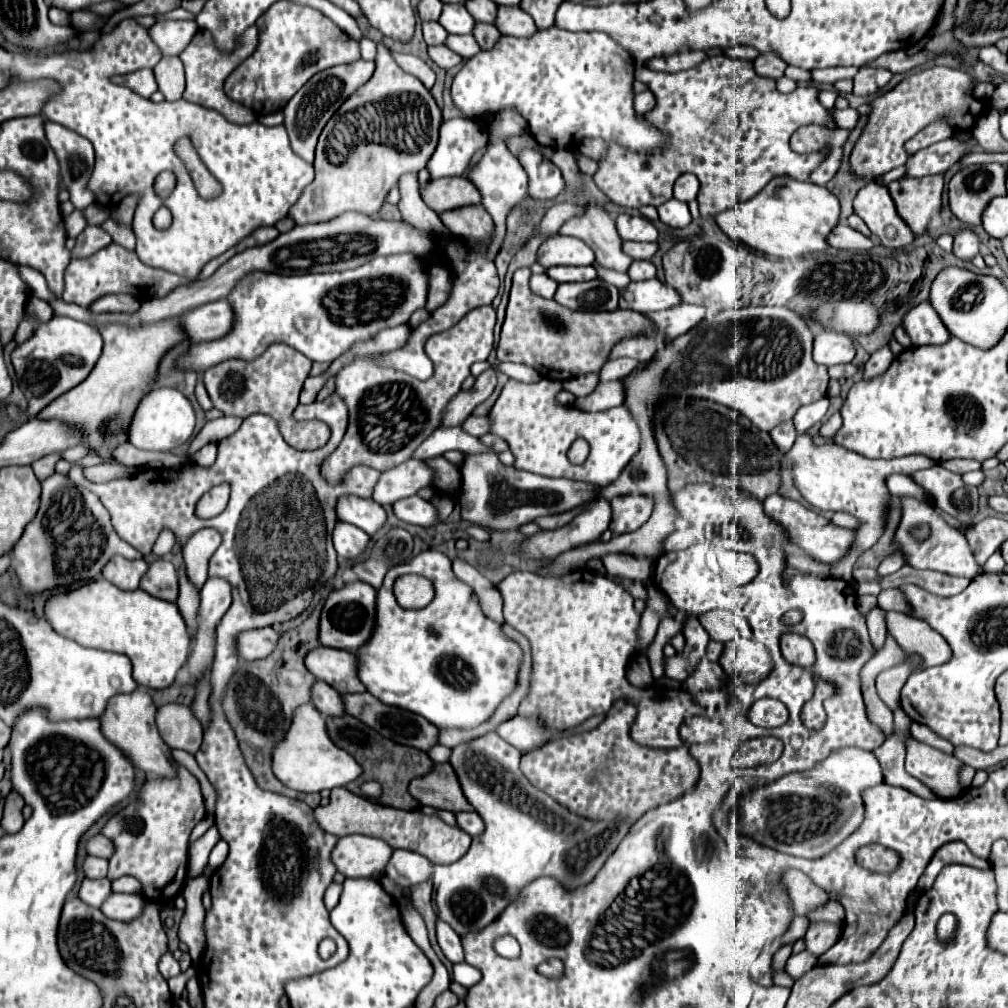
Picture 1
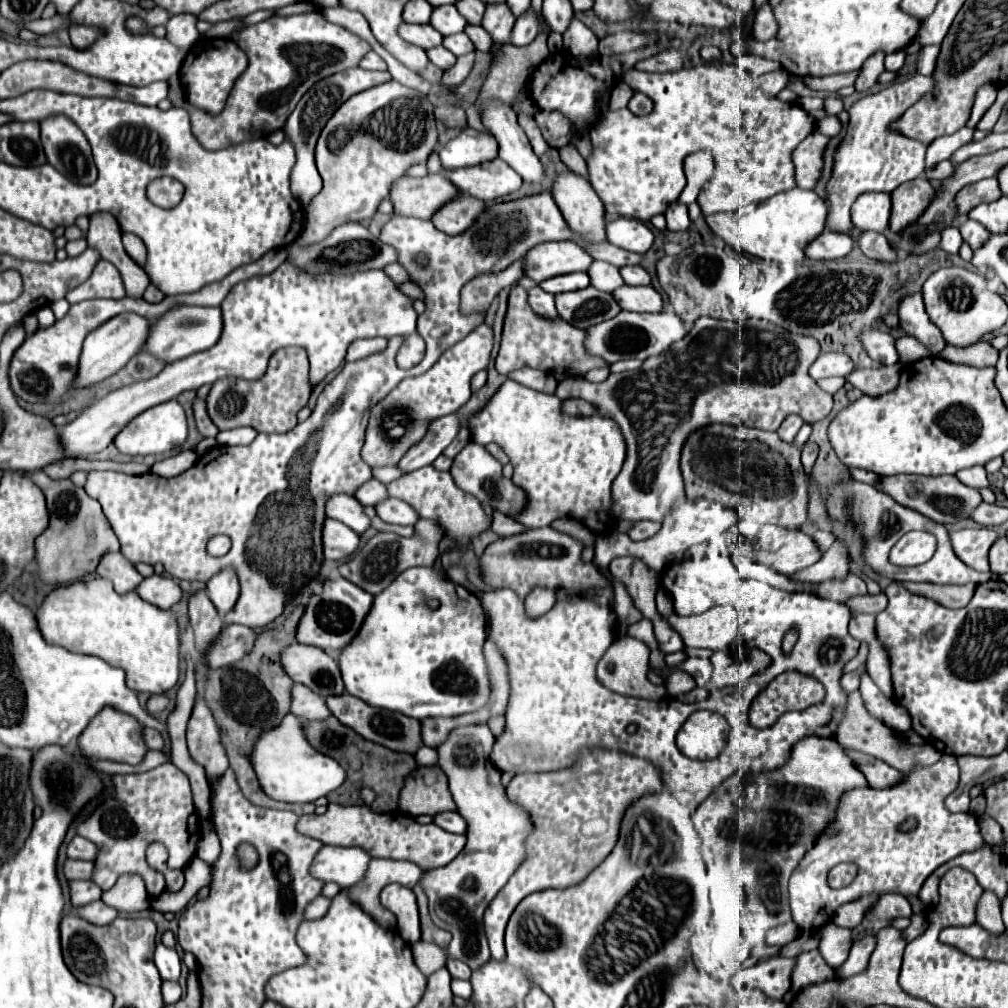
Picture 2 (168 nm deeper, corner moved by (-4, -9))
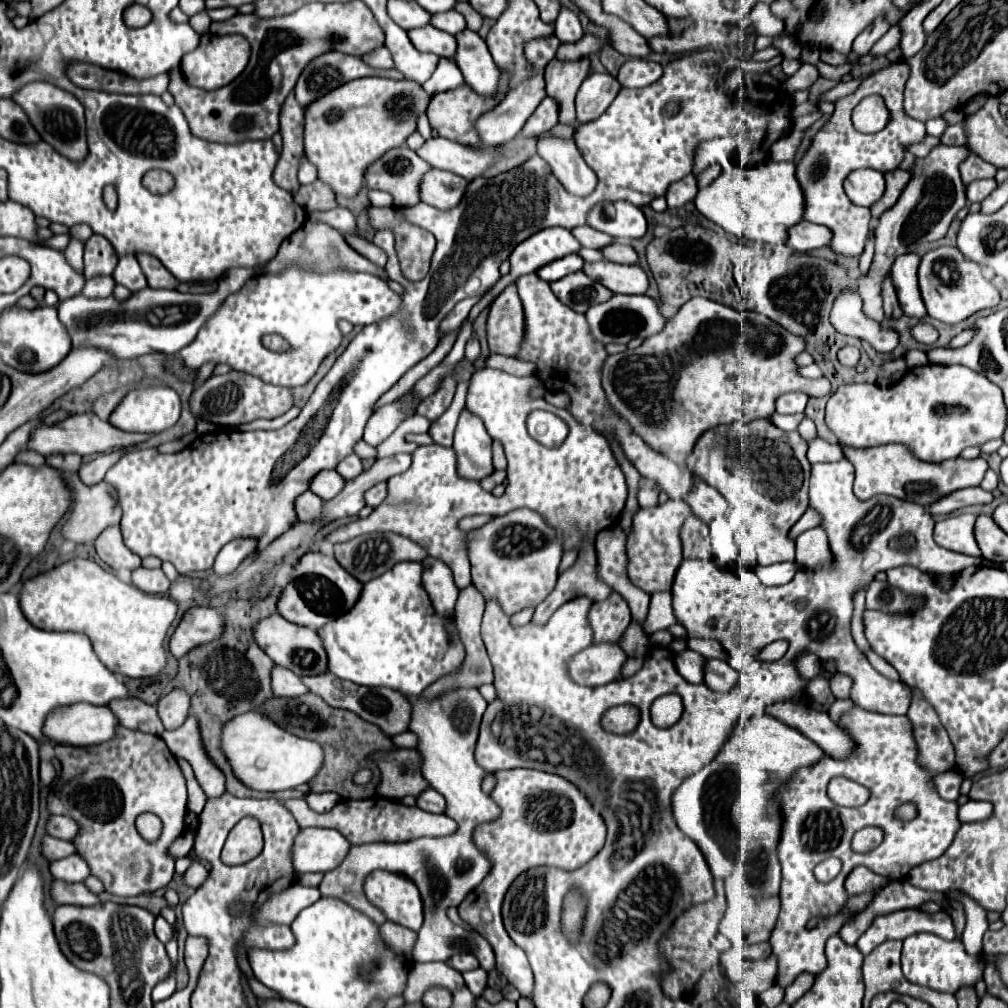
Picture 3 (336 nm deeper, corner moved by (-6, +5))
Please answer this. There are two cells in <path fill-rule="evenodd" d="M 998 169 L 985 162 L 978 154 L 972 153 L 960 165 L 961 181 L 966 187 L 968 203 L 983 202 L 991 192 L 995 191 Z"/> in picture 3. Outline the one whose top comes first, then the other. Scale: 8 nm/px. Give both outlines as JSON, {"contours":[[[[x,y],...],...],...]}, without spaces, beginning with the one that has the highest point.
{"contours":[[[[972,153],[960,165],[961,181],[965,187],[980,179],[995,179],[998,169],[985,162],[978,154]]],[[[980,179],[971,182],[966,187],[968,203],[983,202],[991,192],[995,191],[998,182],[994,179]]]]}

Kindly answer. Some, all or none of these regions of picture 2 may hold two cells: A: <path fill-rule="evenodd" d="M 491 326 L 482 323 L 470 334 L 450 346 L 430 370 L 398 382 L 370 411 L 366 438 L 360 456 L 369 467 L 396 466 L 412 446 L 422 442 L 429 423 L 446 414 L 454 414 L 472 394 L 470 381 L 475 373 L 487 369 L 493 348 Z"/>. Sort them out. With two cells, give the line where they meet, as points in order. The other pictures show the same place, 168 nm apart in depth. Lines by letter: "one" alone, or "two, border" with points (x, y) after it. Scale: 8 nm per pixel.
A: one

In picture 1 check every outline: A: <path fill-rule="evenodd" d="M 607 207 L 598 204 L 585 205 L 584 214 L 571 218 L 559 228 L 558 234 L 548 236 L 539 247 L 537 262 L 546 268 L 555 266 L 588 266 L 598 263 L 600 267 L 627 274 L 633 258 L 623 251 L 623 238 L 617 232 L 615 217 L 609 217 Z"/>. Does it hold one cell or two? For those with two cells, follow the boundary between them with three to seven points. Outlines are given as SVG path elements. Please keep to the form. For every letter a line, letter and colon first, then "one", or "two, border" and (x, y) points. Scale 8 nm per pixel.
A: two, border (558, 234), (580, 238), (594, 252), (596, 261)

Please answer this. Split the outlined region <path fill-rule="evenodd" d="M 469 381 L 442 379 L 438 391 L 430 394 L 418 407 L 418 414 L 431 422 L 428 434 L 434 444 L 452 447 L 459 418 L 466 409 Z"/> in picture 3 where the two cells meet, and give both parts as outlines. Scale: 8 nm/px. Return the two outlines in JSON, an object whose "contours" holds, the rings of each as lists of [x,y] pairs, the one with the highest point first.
{"contours":[[[[455,378],[442,379],[438,391],[430,394],[420,404],[417,411],[418,414],[425,416],[431,423],[440,418],[451,405],[457,384],[458,382]]],[[[469,381],[458,382],[451,405],[440,418],[431,423],[428,434],[434,441],[434,444],[452,447],[459,418],[463,410],[466,409],[468,387]]]]}

